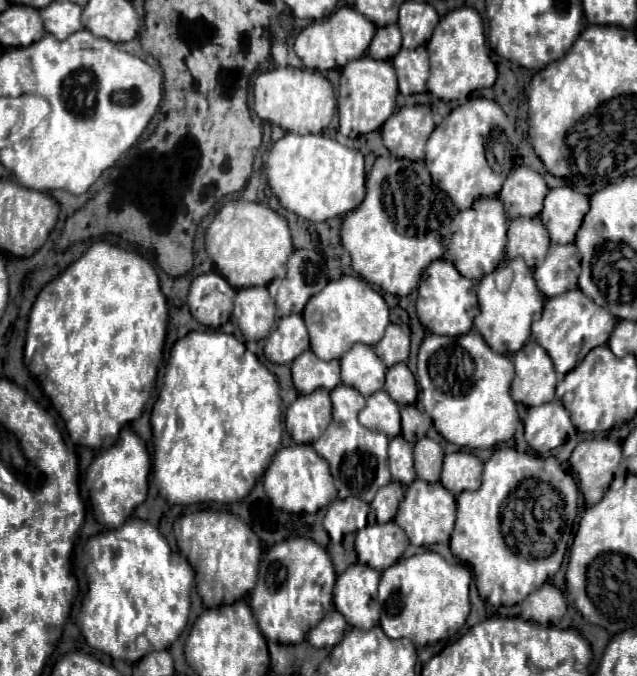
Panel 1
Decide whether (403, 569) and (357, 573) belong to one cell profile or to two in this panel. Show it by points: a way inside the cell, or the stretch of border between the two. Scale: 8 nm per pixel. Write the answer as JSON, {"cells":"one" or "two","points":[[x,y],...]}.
{"cells":"two","points":[[379,625],[379,619],[381,616],[381,605],[379,605],[378,602],[378,588],[381,573]]}

